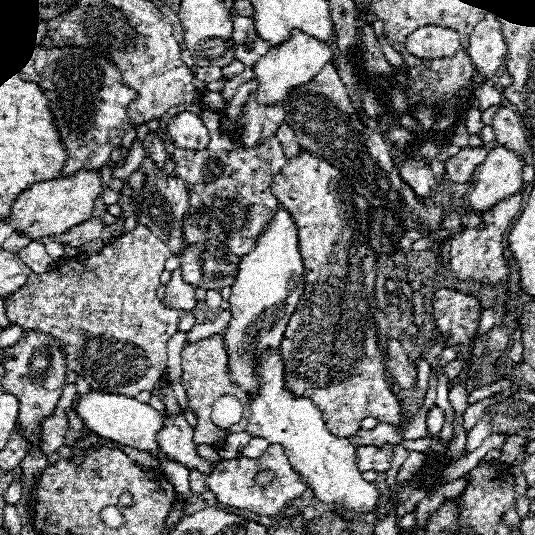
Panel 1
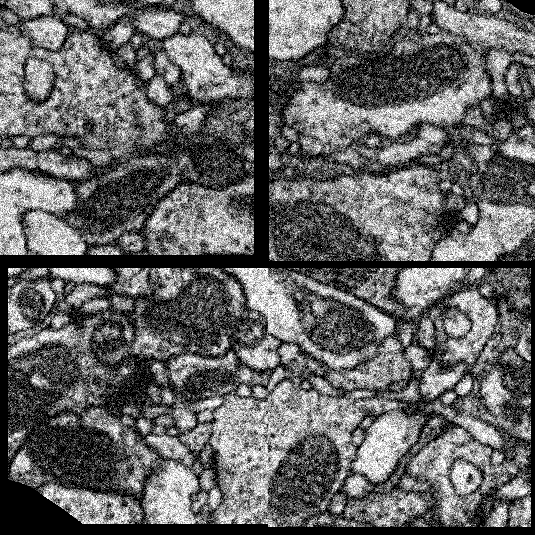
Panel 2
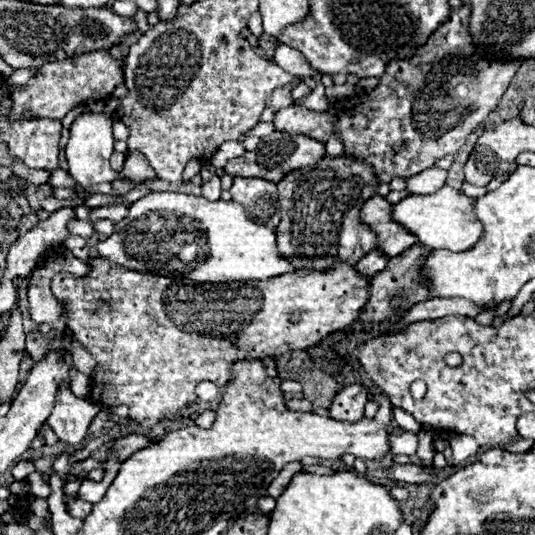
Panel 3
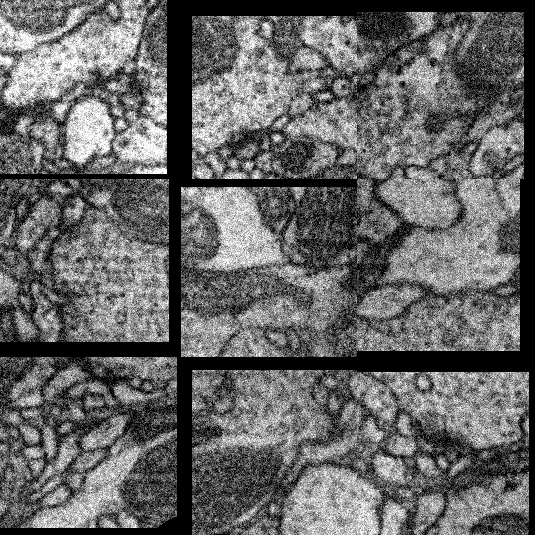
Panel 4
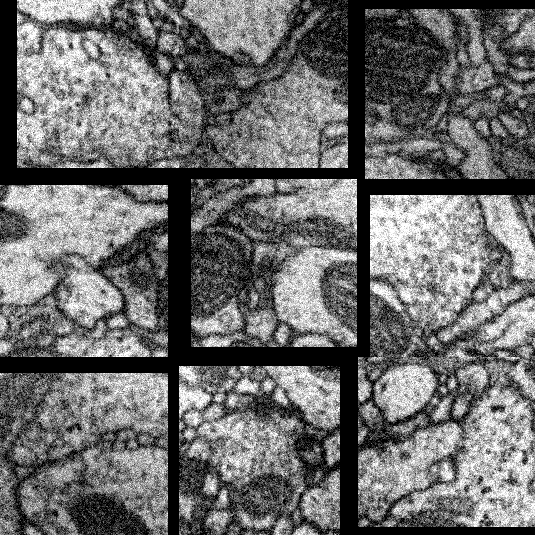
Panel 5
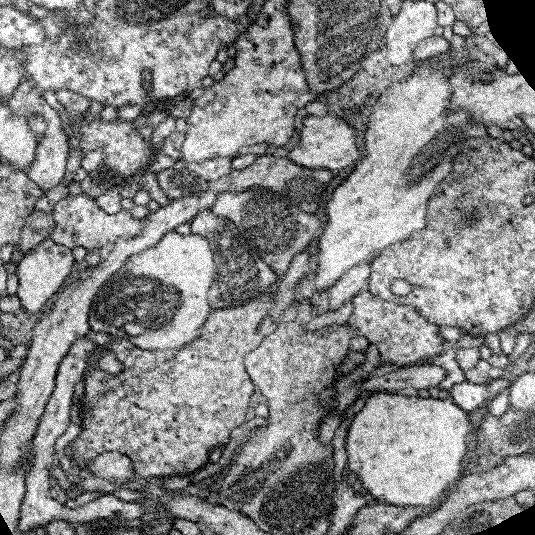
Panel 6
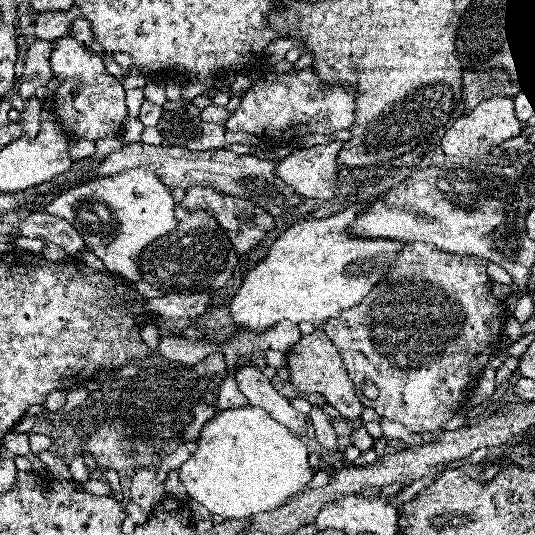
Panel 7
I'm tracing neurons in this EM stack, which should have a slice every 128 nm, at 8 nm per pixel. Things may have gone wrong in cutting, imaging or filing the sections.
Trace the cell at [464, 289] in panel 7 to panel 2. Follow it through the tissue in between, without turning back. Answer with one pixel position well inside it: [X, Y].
[92, 97]

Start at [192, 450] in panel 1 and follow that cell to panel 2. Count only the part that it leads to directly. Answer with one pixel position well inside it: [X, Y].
[436, 378]

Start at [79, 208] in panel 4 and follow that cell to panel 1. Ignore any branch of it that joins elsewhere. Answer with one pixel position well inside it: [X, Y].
[257, 445]

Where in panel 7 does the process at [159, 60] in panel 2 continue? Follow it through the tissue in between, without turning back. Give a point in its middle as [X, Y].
[361, 438]

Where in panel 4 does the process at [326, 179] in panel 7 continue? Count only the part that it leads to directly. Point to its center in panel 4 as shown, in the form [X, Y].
[425, 199]

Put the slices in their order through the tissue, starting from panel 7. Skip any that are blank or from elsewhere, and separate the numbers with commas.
7, 6, 5, 4, 3, 2, 1

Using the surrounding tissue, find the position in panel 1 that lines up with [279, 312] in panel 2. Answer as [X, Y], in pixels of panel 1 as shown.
[248, 306]

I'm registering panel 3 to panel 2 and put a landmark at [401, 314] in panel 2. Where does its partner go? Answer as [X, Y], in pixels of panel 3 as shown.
[120, 271]

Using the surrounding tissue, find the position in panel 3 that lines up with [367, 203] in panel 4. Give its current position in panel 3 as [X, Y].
[367, 224]

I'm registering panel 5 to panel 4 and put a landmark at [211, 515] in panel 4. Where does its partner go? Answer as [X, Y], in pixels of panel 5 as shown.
[378, 37]

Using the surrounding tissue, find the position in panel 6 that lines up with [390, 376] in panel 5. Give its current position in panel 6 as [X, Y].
[66, 270]

